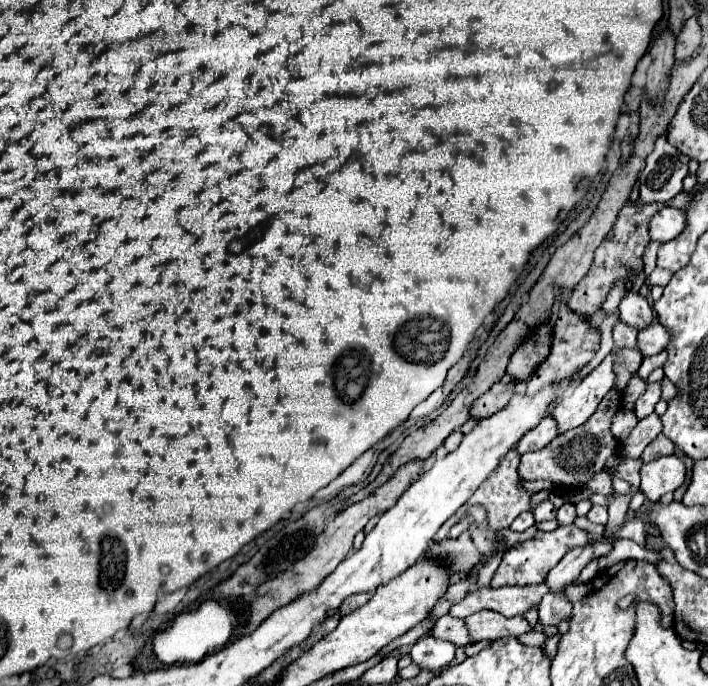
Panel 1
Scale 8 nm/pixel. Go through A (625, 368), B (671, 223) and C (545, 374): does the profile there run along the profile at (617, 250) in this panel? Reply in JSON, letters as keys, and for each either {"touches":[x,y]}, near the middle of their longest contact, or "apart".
{"A":"apart","B":{"touches":[656,212]},"C":{"touches":[573,309]}}

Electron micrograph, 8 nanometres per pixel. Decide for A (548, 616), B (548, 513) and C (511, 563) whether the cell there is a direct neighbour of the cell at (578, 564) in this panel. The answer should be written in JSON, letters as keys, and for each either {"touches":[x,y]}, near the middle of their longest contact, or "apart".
{"A":{"touches":[555,590]},"B":"apart","C":{"touches":[564,555]}}

